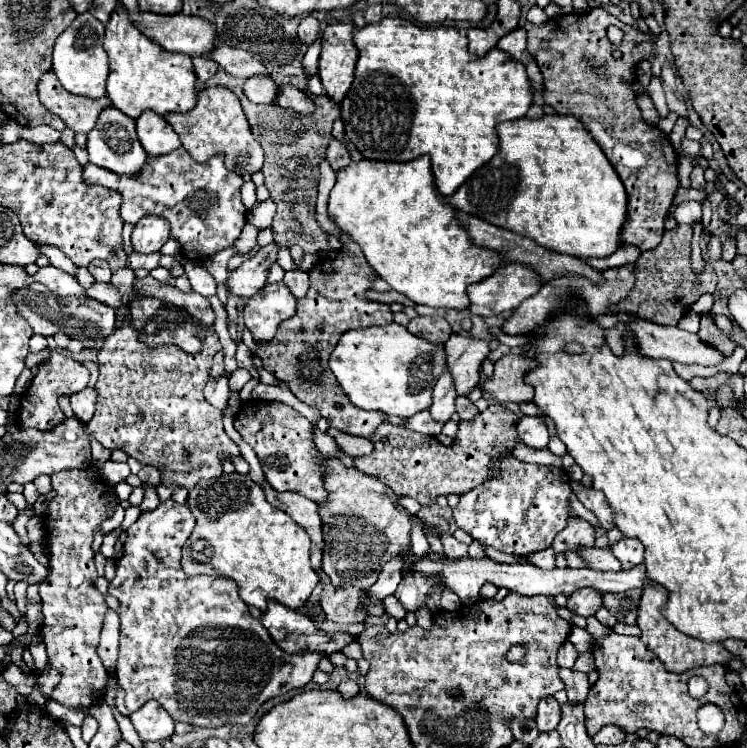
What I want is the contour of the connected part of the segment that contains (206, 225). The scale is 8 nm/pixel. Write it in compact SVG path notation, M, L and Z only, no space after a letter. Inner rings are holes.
M180 147L170 155L148 159L144 171L136 177L120 177L88 163L84 167L84 181L104 185L122 195L120 211L126 213L124 223L134 225L146 215L160 215L168 219L172 225L172 237L178 239L184 257L188 259L216 255L238 239L246 223L246 207L240 199L240 187L244 181L240 175L224 167L224 155L198 163Z

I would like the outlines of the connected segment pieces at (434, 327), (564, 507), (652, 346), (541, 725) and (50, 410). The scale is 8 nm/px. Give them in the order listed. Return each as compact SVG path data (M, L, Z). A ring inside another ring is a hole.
M414 317L408 323L408 329L418 337L426 337L432 343L446 343L452 335L452 327L444 317Z
M512 455L492 461L490 467L500 467L498 475L488 477L480 487L474 487L460 497L460 503L454 507L456 525L480 543L504 553L528 555L548 549L552 539L566 527L570 505L568 473L558 467L522 463ZM490 527L494 527L496 533L490 533Z
M644 319L636 321L634 325L618 325L618 327L612 327L612 329L606 329L606 341L610 345L610 349L620 355L622 353L622 333L630 329L638 347L640 347L640 353L646 355L646 357L652 357L652 359L670 359L670 361L678 361L678 363L696 363L696 365L720 365L726 355L712 347L710 343L704 343L698 335L694 333L688 333L688 331L682 331L678 327L660 327L656 323L648 323Z
M546 697L540 701L538 705L538 713L536 713L536 725L538 729L544 731L554 731L556 725L560 721L560 703L554 697Z
M56 349L50 353L50 357L46 361L42 361L38 365L38 375L32 379L28 391L20 397L20 425L24 427L34 427L34 429L52 429L56 427L56 423L60 423L60 419L64 419L64 413L60 411L56 399L60 395L72 395L78 393L80 389L86 387L86 383L90 381L90 371L76 359L72 359L68 353L64 353L62 349Z

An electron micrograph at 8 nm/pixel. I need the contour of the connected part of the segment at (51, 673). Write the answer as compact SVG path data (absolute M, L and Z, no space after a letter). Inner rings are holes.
M46 665L46 669L38 675L38 683L40 683L40 689L42 689L42 693L44 693L46 699L50 697L52 689L56 687L56 685L54 685L56 681L60 681L60 673L58 673L56 669L52 669L50 665Z

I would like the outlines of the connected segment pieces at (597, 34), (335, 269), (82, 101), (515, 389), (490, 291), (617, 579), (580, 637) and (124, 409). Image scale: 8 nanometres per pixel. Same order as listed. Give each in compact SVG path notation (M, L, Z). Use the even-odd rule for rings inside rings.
M596 7L588 13L564 13L552 17L544 25L526 23L528 51L534 55L544 75L544 99L560 115L574 115L588 129L592 139L602 147L604 155L614 165L628 193L628 221L622 229L622 241L636 245L640 251L654 249L664 233L664 219L678 189L678 153L668 135L654 125L648 125L636 105L632 79L636 79L636 63L648 59L656 47L650 33L622 23L606 9ZM608 25L618 25L624 31L620 43L622 57L612 57L612 43L606 37ZM548 39L550 49L542 49L540 41Z
M344 233L342 243L344 249L338 259L324 257L310 271L312 285L308 289L308 295L298 301L296 315L280 323L272 343L256 343L254 355L262 359L268 373L284 381L300 401L318 409L332 427L350 435L370 437L372 431L384 423L386 415L382 411L364 411L350 403L348 395L344 395L342 387L336 383L336 377L328 367L328 357L342 333L368 325L388 325L392 323L392 311L388 305L366 299L364 291L370 287L370 277L376 273L372 267L368 267L358 245Z
M54 71L46 73L40 79L38 93L40 93L40 101L48 111L56 113L66 123L68 129L84 135L88 135L92 127L96 127L96 119L100 117L100 111L104 111L104 107L110 105L108 97L88 99L88 97L80 97L64 91Z
M504 355L494 363L494 373L484 381L482 389L498 403L532 401L532 387L522 379L532 367L536 367L534 359L524 355Z
M518 263L502 267L484 281L468 287L468 311L478 317L514 311L524 299L536 295L536 291L540 291L540 285L540 277L528 267L522 267Z
M416 559L414 563L414 573L404 575L396 597L402 603L402 607L406 611L416 611L420 605L426 603L426 595L430 593L430 587L442 581L446 587L450 587L462 603L468 603L470 599L480 597L480 587L490 581L498 587L508 587L510 591L516 591L520 595L570 595L580 587L594 587L602 593L618 593L618 591L630 591L634 587L646 587L652 585L654 581L648 579L648 573L642 565L636 565L632 569L620 569L620 571L594 571L590 567L582 567L582 569L552 569L552 571L544 571L534 567L532 563L514 563L514 565L504 565L504 563L496 563L492 559L460 559L460 561L434 561L434 559Z
M572 627L572 629L570 629L568 641L576 643L576 649L580 649L580 653L584 653L584 651L588 651L588 649L592 647L592 637L590 637L590 633L588 633L586 629L580 629L580 627Z
M124 323L122 327L114 329L112 335L104 339L104 347L98 351L98 365L100 365L100 377L96 383L98 401L96 401L96 413L86 423L90 433L98 443L102 443L108 449L122 449L142 465L152 465L160 471L162 479L170 485L186 487L188 491L200 481L200 479L216 479L222 475L222 461L240 457L238 445L226 435L222 427L222 411L212 407L204 399L204 385L212 379L212 359L222 349L216 333L208 329L210 333L204 335L204 347L198 353L186 353L180 351L176 345L164 345L164 347L144 347L140 343L136 329L132 323Z

